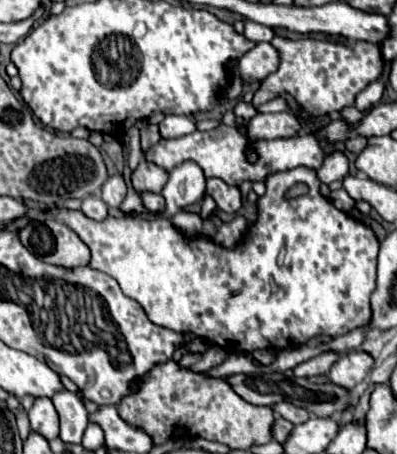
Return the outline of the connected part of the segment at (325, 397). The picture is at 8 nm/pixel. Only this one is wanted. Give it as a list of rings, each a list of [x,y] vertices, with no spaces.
[[[257,373],[257,375],[229,375],[225,381],[231,385],[231,389],[245,401],[253,405],[275,405],[279,401],[289,401],[295,403],[297,407],[303,407],[315,415],[333,415],[335,411],[343,411],[349,405],[357,403],[357,393],[355,391],[343,391],[341,387],[331,387],[331,383],[311,383],[307,379],[299,377],[285,377],[283,373]]]

